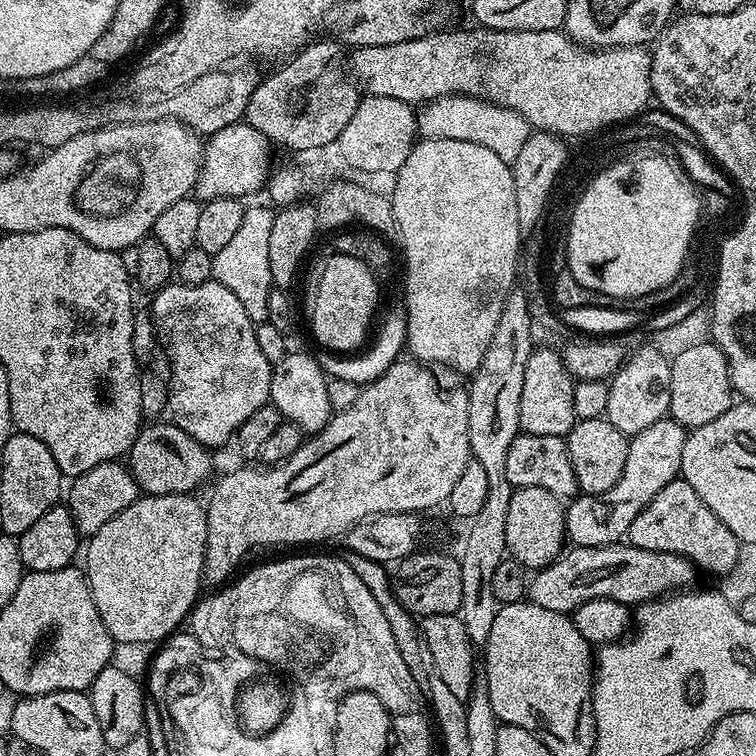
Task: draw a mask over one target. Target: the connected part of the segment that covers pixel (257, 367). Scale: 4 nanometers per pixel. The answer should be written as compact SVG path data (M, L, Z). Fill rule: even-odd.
M213 280L198 286L170 282L151 300L153 331L170 362L168 408L172 414L171 421L205 448L217 450L227 441L229 443L241 424L271 399L272 364L259 349L255 321L226 286Z

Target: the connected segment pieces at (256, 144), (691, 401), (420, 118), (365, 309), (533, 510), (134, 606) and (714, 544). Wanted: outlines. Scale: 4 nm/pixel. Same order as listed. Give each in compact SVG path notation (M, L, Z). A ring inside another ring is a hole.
M246 122L231 124L207 137L204 147L204 161L200 167L200 175L196 177L195 195L207 202L235 196L245 198L251 192L265 187L268 182L270 156L273 145L258 130L254 130Z
M705 342L705 344L688 344L670 363L670 406L668 416L678 421L686 430L706 426L706 422L714 422L721 414L726 414L734 403L734 389L728 359L718 345Z
M439 96L436 100L429 100L416 112L416 131L426 140L454 138L458 142L474 142L474 146L486 146L486 150L498 154L498 158L502 158L502 162L511 166L518 158L518 150L522 150L522 146L526 146L534 129L526 122L526 118L522 118L522 114L497 104L490 104L487 100L480 100L477 96Z
M332 254L325 262L316 280L316 301L312 304L312 336L321 349L352 354L369 339L380 304L380 288L376 284L379 284L376 275L358 258Z
M538 486L515 489L510 498L506 517L507 555L529 570L545 568L547 564L558 559L566 548L565 511L565 501L561 497L550 494L550 490L542 490Z
M162 494L161 496L141 495L139 500L135 500L126 510L114 514L102 530L95 532L86 544L86 551L83 553L84 564L83 571L88 577L88 589L92 591L94 606L101 608L100 617L106 626L106 630L112 635L113 641L120 644L152 644L155 640L164 642L169 639L168 636L180 623L182 625L189 619L189 613L195 607L198 597L201 595L202 581L204 579L204 555L206 554L206 530L208 529L208 514L203 503L196 501L197 497L192 494Z
M682 478L671 480L663 490L630 522L630 530L626 537L627 543L635 548L650 550L651 552L669 552L686 558L696 565L701 573L713 572L717 578L727 576L735 562L741 542L718 522L718 518L694 494L694 486Z

